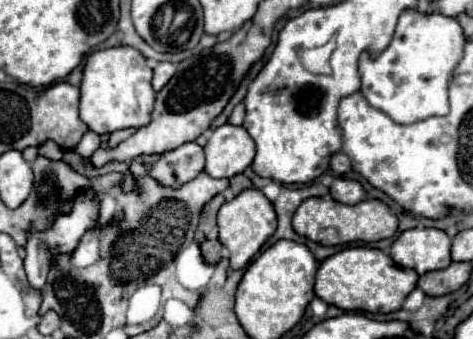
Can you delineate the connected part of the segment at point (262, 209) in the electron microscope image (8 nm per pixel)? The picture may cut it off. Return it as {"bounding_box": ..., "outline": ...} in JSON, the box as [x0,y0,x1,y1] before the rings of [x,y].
{"bounding_box":[219,188,277,270],"outline":[[[247,188],[239,196],[235,196],[231,202],[225,202],[219,210],[219,240],[229,250],[231,268],[239,270],[249,264],[249,260],[259,252],[259,248],[265,244],[265,240],[275,232],[277,218],[273,204],[265,198],[265,194],[257,188]]]}

